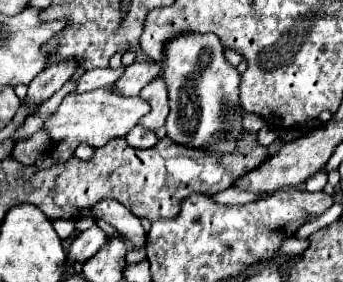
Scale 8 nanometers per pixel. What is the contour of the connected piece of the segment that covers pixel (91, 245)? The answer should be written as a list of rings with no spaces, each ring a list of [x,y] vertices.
[[[91,226],[89,230],[79,232],[69,246],[67,266],[73,266],[75,262],[87,262],[105,242],[107,242],[107,234],[97,226]]]

